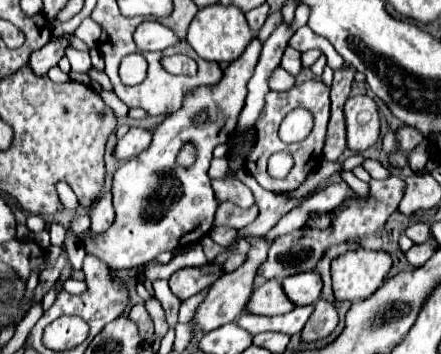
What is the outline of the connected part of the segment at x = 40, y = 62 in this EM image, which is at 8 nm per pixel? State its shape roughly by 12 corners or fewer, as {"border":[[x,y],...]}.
{"border":[[51,38],[29,66],[43,76],[65,56],[67,38]]}

